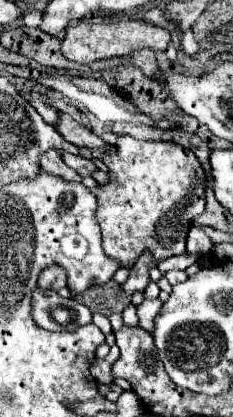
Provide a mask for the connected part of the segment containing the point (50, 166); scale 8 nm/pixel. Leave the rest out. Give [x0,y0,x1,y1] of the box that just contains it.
[40,149,78,181]

